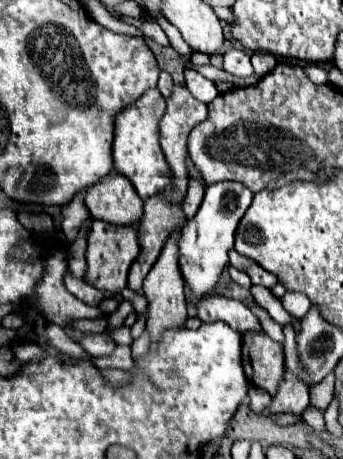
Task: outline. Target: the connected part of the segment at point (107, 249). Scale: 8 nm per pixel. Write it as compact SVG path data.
M95 219L93 227L89 231L87 237L87 273L85 273L85 281L101 291L107 293L121 293L121 289L125 289L127 285L127 273L131 263L135 261L135 257L139 255L139 243L137 243L137 227L129 225L129 227L115 227L109 225L105 221Z

